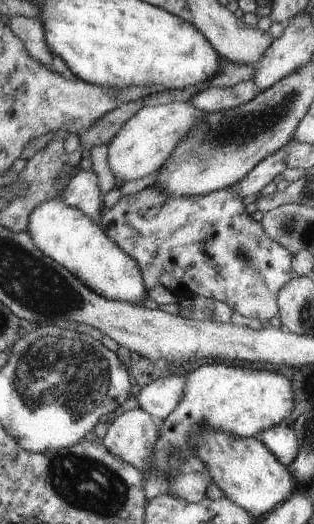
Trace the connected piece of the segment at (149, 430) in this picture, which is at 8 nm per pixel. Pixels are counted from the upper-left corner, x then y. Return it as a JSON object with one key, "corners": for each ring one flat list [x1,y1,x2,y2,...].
{"corners":[[135,405,128,406,107,424,106,434,102,438,102,445,124,463,133,465,138,471,145,476,144,492,145,500,148,502,154,499,159,493,162,493,164,482,157,473,154,473,149,466,151,449,157,438,157,430,152,423,152,416,143,412]]}

